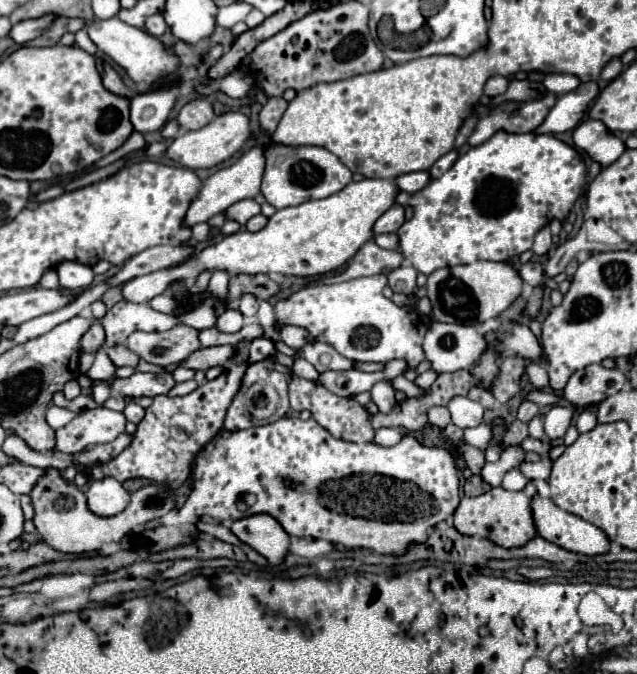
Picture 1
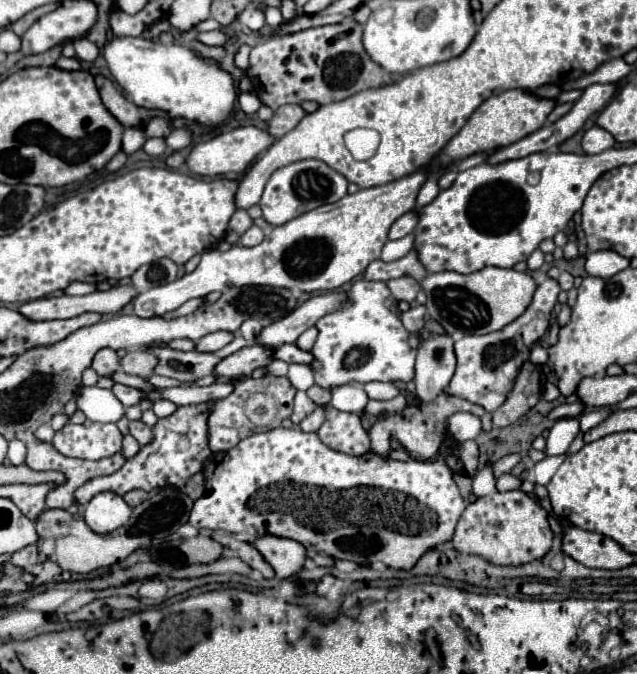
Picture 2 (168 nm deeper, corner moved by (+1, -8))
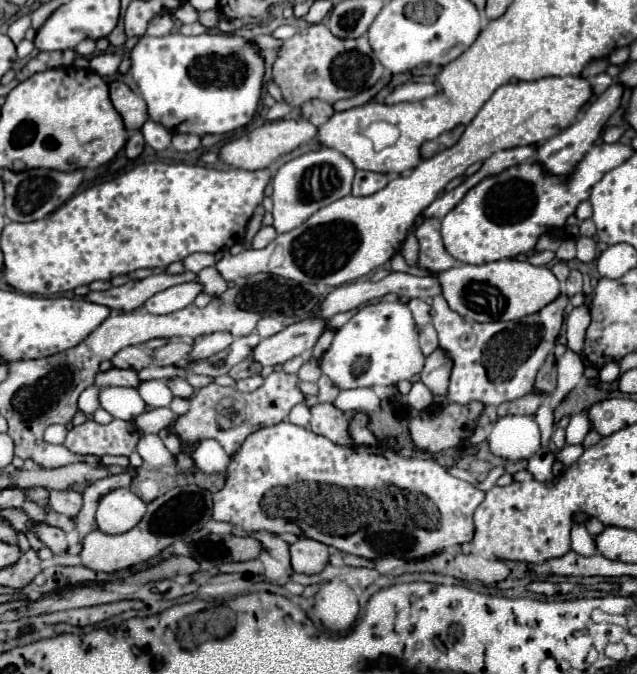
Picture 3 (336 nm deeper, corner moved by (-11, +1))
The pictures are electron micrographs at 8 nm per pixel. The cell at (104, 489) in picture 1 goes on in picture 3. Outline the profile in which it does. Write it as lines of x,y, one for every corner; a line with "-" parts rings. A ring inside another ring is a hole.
118,488
100,500
96,524
104,534
124,534
134,528
144,514
146,504
128,488

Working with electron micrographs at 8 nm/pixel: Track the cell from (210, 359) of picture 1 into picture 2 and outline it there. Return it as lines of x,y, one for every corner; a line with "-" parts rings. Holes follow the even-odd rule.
250,345
244,347
226,359
222,359
214,367
214,375
220,379
232,379
232,377
250,377
254,369
266,367
272,361
272,349
264,345

